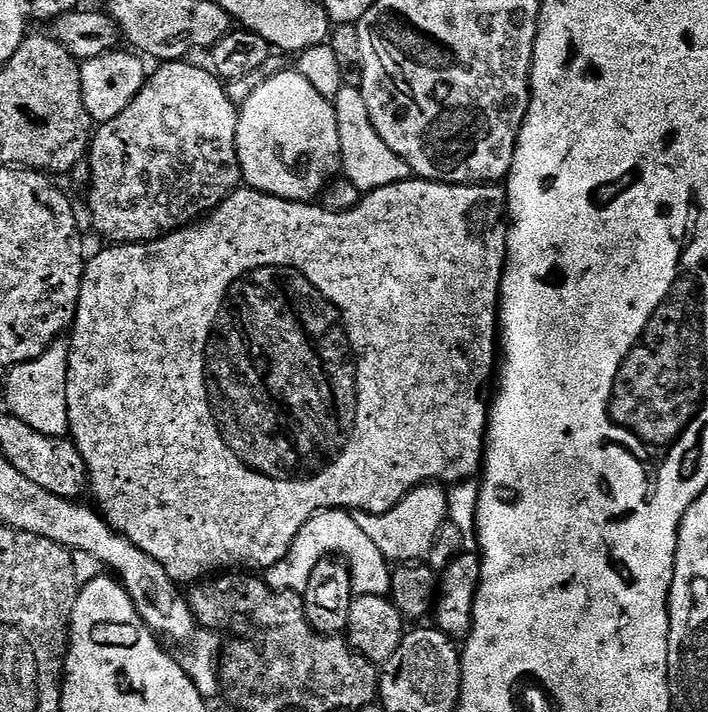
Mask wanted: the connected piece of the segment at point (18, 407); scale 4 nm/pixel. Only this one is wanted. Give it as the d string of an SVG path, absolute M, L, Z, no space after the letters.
M57 342L37 360L18 364L7 373L8 404L11 415L22 418L26 426L34 426L47 436L67 437L68 427L68 353L69 345Z

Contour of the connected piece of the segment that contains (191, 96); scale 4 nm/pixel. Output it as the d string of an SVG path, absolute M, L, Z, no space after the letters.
M187 59L161 63L157 67L160 69L153 76L151 73L145 79L142 90L130 102L130 106L126 106L126 110L122 110L122 114L118 114L118 118L103 121L95 129L90 151L86 157L87 167L92 167L92 193L88 196L88 208L92 211L93 226L113 245L147 244L149 240L161 240L163 236L168 236L170 233L178 231L179 228L186 228L197 223L205 214L219 208L222 201L227 200L231 192L235 192L237 188L241 187L240 155L236 149L240 122L238 105L230 99L225 81L221 80L215 71L188 63Z

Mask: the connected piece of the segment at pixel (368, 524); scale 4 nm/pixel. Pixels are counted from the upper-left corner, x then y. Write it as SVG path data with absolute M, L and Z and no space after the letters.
M439 482L420 484L386 514L372 516L368 512L356 512L356 521L389 562L424 562L431 557L437 538L449 519L448 495L445 485Z

